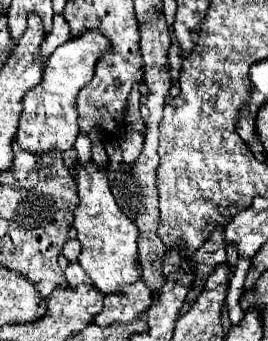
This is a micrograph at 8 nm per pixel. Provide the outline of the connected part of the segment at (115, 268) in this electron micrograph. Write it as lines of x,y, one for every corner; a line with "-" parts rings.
92,161
84,167
76,167
76,191
80,203
74,211
74,227
82,245
78,263
102,293
118,293
120,285
130,285
142,277
136,253
136,239
140,233
136,225
132,225
132,221
118,209
110,193
108,167
96,167

